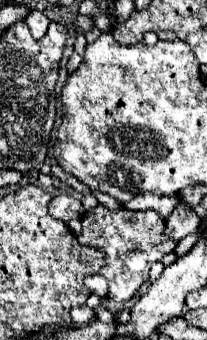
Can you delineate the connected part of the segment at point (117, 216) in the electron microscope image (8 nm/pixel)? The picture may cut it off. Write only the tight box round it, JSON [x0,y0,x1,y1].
[78,204,176,304]

